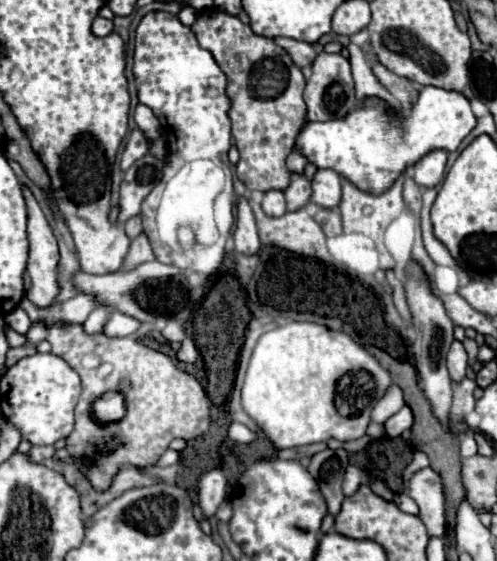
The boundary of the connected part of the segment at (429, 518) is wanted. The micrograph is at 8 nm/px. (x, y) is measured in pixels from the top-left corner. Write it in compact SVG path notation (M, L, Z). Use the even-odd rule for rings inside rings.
M430 467L416 471L408 481L406 493L416 501L420 509L418 517L426 525L428 535L442 537L446 525L444 525L444 495L442 495L442 483L438 483L438 475L434 475Z

